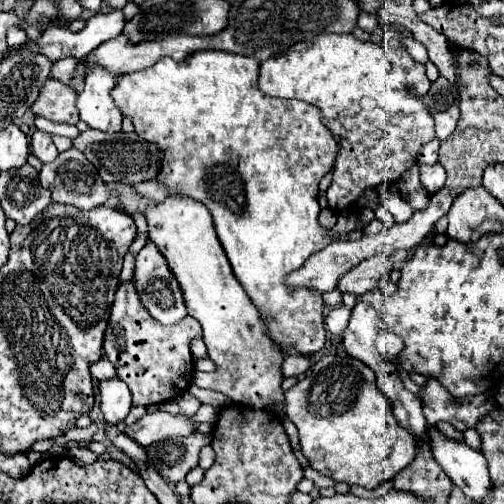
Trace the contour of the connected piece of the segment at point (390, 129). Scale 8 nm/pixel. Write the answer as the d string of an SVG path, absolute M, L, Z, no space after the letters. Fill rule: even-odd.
M324 33L312 40L302 41L284 51L283 55L275 55L260 65L258 87L270 97L284 99L300 99L308 105L316 105L322 113L322 121L338 139L338 155L334 163L332 183L328 187L328 207L334 213L342 213L356 205L358 197L372 187L378 187L388 181L398 181L404 171L408 171L416 159L420 149L434 139L434 119L428 107L422 103L422 95L430 89L430 81L424 73L424 65L410 59L406 47L390 49L380 47L376 43L358 41L354 35L332 35ZM406 87L416 89L416 97L406 93Z

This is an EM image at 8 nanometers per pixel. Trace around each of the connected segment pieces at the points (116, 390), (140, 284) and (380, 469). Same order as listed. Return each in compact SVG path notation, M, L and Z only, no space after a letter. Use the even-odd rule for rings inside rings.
M118 377L104 379L100 381L98 391L100 391L100 409L110 425L116 425L130 413L132 399L130 399L128 385L122 379Z
M152 241L146 243L142 247L142 251L136 255L132 281L138 291L138 297L142 299L142 305L156 321L160 321L164 325L172 325L172 323L178 323L180 319L186 317L186 307L184 307L184 299L182 299L182 291L178 287L178 281L174 279L174 275L166 267L166 259L162 257L162 253L158 251L158 247Z
M346 353L322 357L302 381L286 391L286 401L280 409L298 427L302 453L310 461L310 467L334 481L374 489L376 485L394 479L394 475L414 459L414 437L396 423L392 405L376 385L374 371Z

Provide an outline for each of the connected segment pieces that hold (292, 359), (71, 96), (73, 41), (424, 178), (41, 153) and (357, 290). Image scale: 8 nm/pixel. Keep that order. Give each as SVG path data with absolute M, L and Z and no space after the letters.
M288 355L288 357L284 359L282 373L284 373L284 377L302 375L308 367L310 367L310 357L304 357L304 355Z
M48 79L42 85L42 91L32 105L32 113L42 115L52 123L76 125L78 123L76 97L78 95L70 85L58 81L58 79Z
M118 9L108 15L98 13L90 17L80 33L72 33L64 27L50 25L36 41L26 39L22 47L26 47L30 53L46 55L50 61L60 61L66 57L82 61L90 51L94 51L104 41L118 37L122 33L122 27L124 27L124 15Z
M434 163L434 165L420 165L420 181L422 185L434 193L438 189L442 189L444 181L446 181L446 171L440 163Z
M36 131L34 137L32 137L32 141L30 141L30 147L32 147L32 153L34 153L42 163L50 163L50 161L54 161L54 159L58 157L50 133Z
M394 251L390 257L372 257L362 261L358 267L348 271L340 281L338 281L338 291L340 293L352 293L352 295L364 295L372 291L378 281L396 265L406 261L408 251Z

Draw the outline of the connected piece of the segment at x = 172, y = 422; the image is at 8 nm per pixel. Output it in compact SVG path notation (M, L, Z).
M162 411L146 413L134 425L126 425L126 435L142 447L148 447L150 443L158 443L162 439L176 437L176 435L186 437L192 431L194 431L194 427L186 417L170 415L170 413L162 413Z

